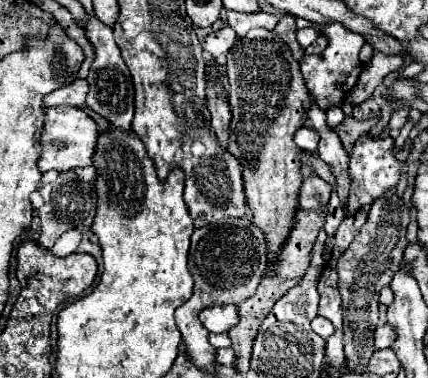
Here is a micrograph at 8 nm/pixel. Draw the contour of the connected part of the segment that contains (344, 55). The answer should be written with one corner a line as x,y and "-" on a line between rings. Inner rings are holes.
332,23
326,25
324,35
328,37
328,47
320,53
320,55
304,55
300,61
300,71
304,75
306,87
310,93
314,93
314,97
318,97
318,105
322,105
322,109
326,109
326,105
342,105
344,99
348,97
348,93
352,91
352,87
356,85
362,65
358,59
358,53
364,45
364,37
346,29
340,23

